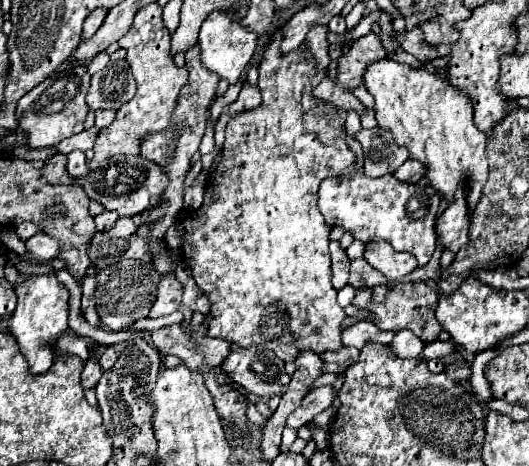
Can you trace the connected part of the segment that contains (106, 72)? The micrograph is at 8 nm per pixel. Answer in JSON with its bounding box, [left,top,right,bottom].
[86,60,136,110]

